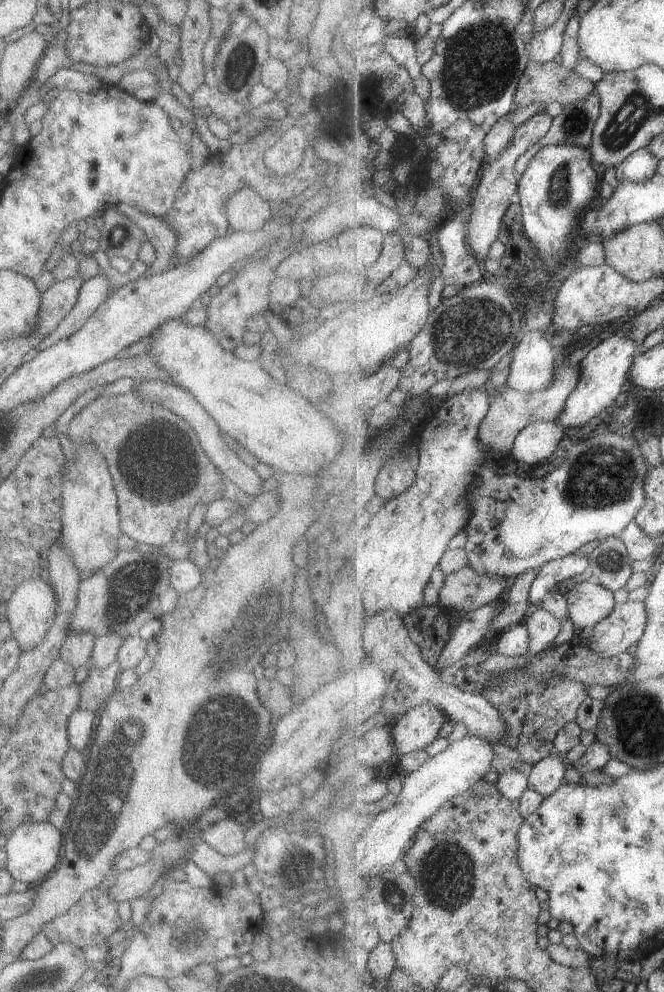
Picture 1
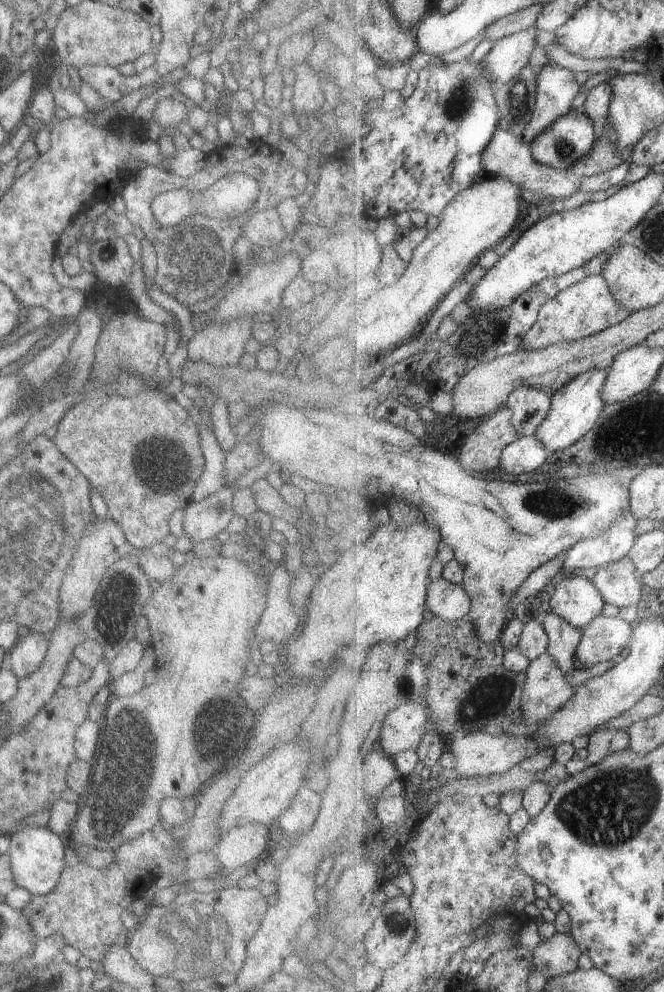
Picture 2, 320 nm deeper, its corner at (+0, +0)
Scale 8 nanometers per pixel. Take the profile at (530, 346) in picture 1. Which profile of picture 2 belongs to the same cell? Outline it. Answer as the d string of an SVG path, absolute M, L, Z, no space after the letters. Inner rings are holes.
M520 385L510 396L506 406L513 410L513 427L523 436L536 435L537 428L549 415L552 395L549 392Z

